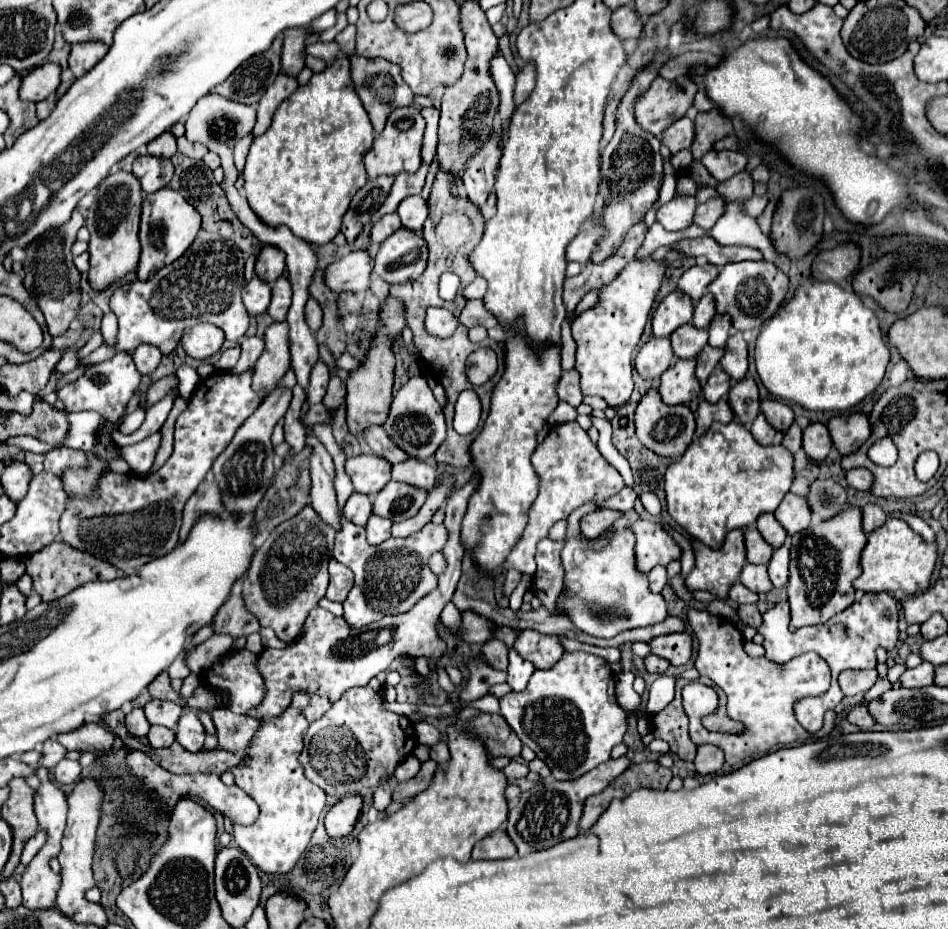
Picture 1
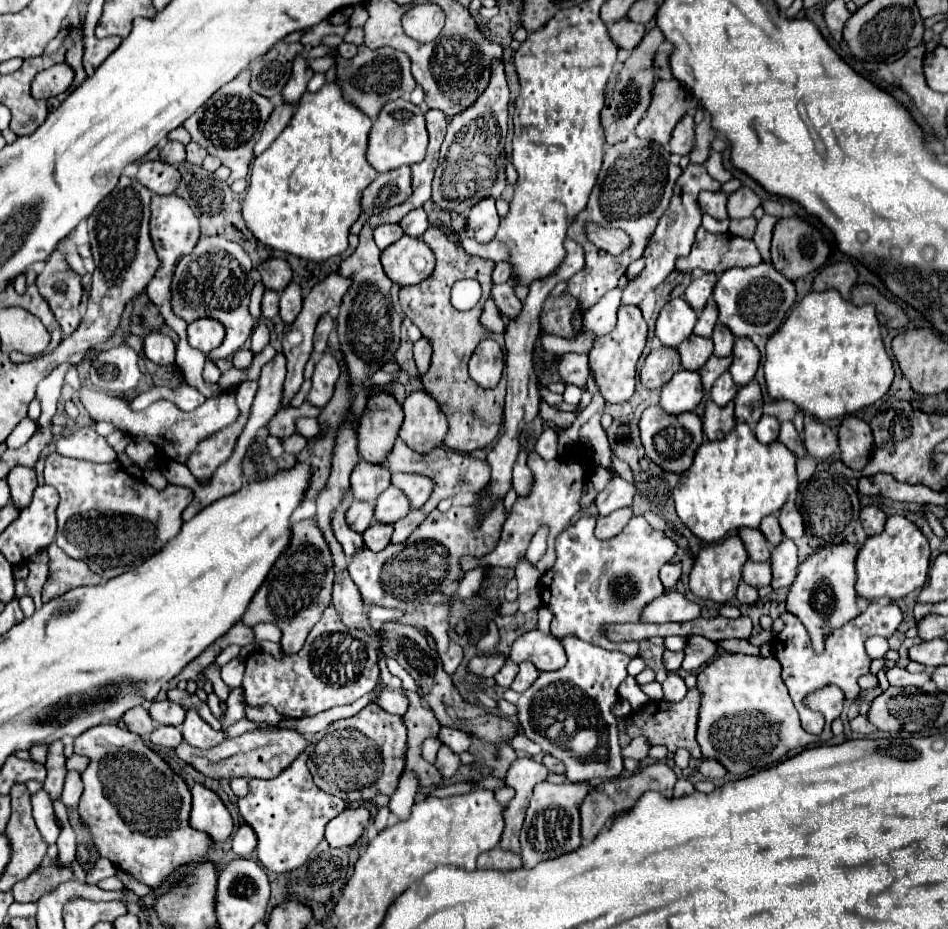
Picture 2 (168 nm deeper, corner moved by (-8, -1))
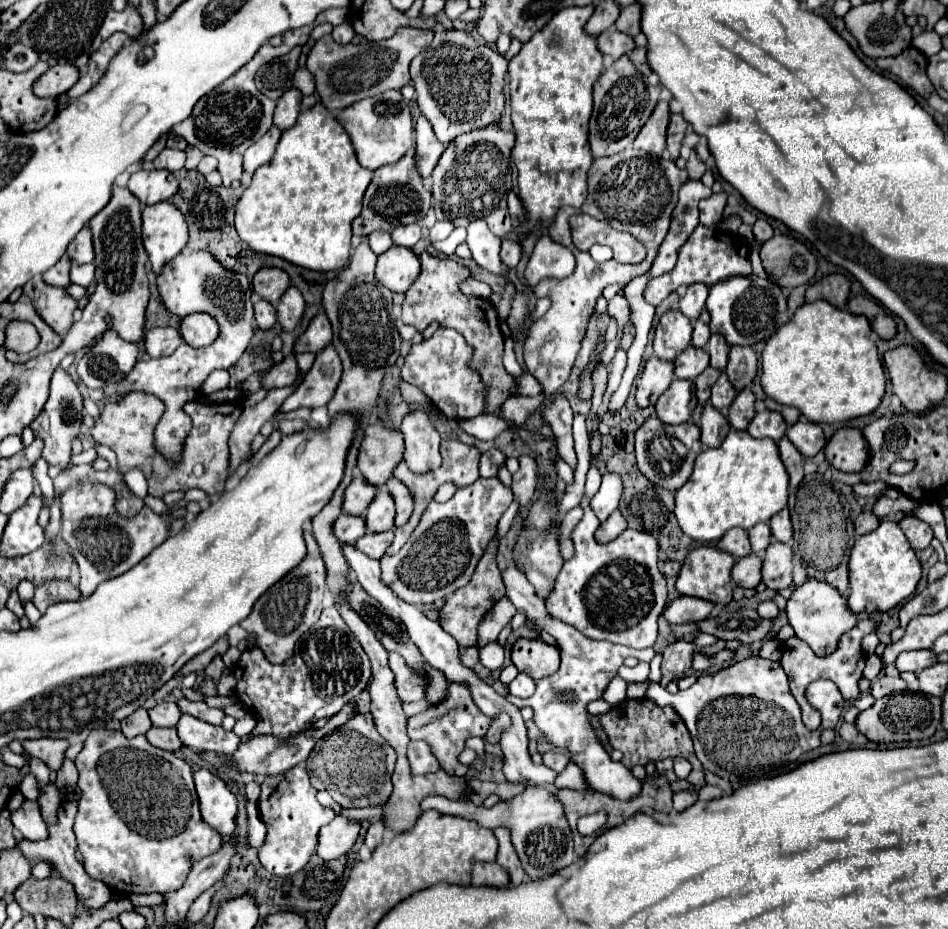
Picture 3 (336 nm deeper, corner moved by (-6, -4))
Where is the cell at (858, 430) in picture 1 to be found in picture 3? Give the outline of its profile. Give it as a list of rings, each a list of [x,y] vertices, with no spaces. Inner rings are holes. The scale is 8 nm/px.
[[[840,428],[824,448],[830,466],[842,472],[860,472],[868,462],[868,444],[860,430]]]

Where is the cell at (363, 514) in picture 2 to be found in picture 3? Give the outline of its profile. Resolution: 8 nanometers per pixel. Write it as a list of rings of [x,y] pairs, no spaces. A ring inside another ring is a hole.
[[[340,514],[334,522],[334,536],[338,538],[340,544],[354,544],[360,536],[366,534],[364,528],[364,518],[360,516],[350,516],[350,514]]]

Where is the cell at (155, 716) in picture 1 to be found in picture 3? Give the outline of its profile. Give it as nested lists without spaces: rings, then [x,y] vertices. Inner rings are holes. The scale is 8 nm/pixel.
[[[160,702],[154,708],[150,708],[148,714],[154,726],[176,726],[182,716],[176,702]]]

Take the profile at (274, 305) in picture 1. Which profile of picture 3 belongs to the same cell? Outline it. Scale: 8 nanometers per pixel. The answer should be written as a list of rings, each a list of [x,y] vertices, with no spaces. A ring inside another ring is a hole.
[[[290,286],[284,292],[282,300],[278,302],[278,324],[280,324],[280,328],[284,332],[296,332],[296,328],[300,326],[300,320],[304,316],[304,310],[306,310],[306,302],[304,302],[300,290]]]

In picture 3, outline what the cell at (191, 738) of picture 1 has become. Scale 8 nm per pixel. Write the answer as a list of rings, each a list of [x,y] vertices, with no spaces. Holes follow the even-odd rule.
[[[182,714],[178,722],[178,736],[182,744],[186,744],[192,750],[204,750],[204,752],[216,752],[216,754],[234,754],[240,738],[234,732],[224,730],[222,726],[206,724],[194,716]]]

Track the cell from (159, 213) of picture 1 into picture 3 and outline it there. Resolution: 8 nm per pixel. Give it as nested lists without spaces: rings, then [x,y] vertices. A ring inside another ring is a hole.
[[[158,202],[142,210],[142,244],[148,254],[152,272],[172,260],[188,242],[188,226],[170,202]]]

